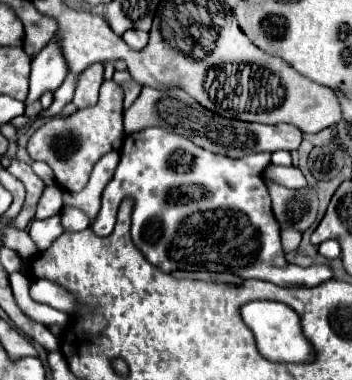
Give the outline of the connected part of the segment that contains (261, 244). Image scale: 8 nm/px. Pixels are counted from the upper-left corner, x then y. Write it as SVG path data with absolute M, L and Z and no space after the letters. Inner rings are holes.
M149 127L149 129L143 129L139 133L131 133L125 137L123 141L123 147L121 147L121 161L117 165L117 171L113 175L113 179L109 181L109 185L103 189L103 197L101 197L101 208L97 219L95 219L95 225L91 228L94 233L101 235L101 237L107 237L113 233L115 219L113 215L117 213L117 207L121 203L123 197L133 197L135 199L135 207L133 207L133 223L131 223L131 237L133 237L133 243L137 245L137 249L145 255L145 259L149 263L153 263L155 267L159 267L161 271L165 273L171 273L171 271L177 271L177 269L187 269L187 271L215 271L215 273L233 273L239 275L241 279L261 279L261 281L269 281L269 283L275 283L275 285L289 285L289 287L315 287L327 279L331 279L331 269L327 265L313 265L313 267L299 267L299 265L291 265L287 263L285 259L285 253L281 249L281 239L279 239L279 227L277 227L277 221L273 219L273 211L271 211L271 199L269 199L269 193L267 193L267 187L263 183L263 171L267 169L267 165L271 163L271 153L253 153L253 155L247 155L243 159L231 159L231 157L225 157L225 155L215 155L211 151L205 151L201 147L197 147L195 143L191 143L189 139L181 137L181 135L175 135L175 133L169 133L161 127Z

